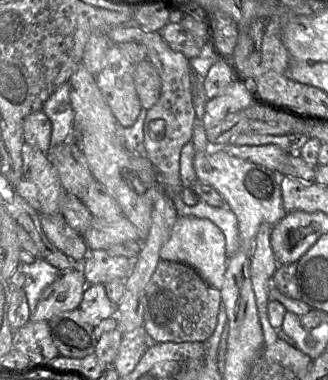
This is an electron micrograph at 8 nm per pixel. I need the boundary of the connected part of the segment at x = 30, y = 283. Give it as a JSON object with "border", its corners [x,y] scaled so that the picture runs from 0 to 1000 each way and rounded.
{"border":[[[128,676],[113,679],[95,695],[64,692],[64,708],[79,726],[70,761],[82,782],[95,832],[134,761],[159,747],[192,716]]]}

